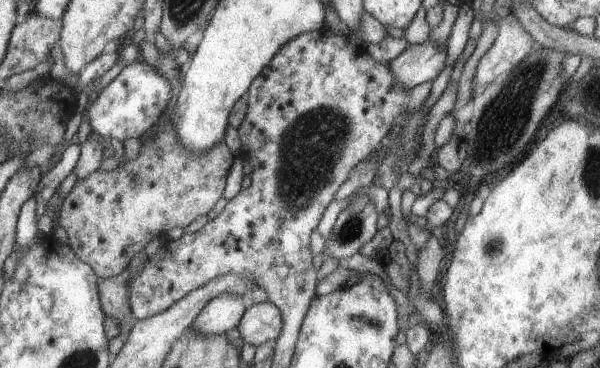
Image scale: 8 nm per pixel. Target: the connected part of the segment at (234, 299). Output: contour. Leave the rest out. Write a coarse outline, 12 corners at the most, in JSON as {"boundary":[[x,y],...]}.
{"boundary":[[239,294],[213,298],[190,327],[205,335],[232,332],[246,306]]}

